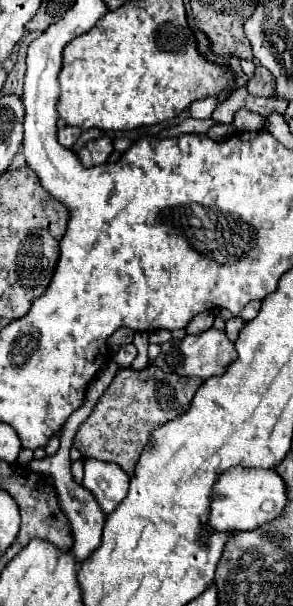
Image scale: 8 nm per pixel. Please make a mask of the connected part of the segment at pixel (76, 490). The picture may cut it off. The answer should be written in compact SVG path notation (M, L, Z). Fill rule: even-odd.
M110 360L100 372L96 372L96 376L92 378L90 386L88 386L88 396L86 396L86 402L66 420L64 424L64 430L62 430L62 438L60 438L60 450L56 452L56 456L46 456L44 460L32 460L30 462L30 470L38 472L38 474L50 474L54 480L56 480L56 494L58 494L58 500L60 500L60 508L62 512L66 514L68 522L70 522L70 528L72 528L72 536L74 538L74 546L71 548L71 553L74 554L74 558L77 561L82 562L86 560L98 546L100 546L100 538L102 538L102 526L104 526L104 520L106 516L102 514L100 506L96 504L94 496L84 488L84 486L78 486L72 478L72 472L70 472L70 458L68 458L68 452L70 452L70 446L72 446L72 440L76 436L76 430L80 428L80 424L90 416L90 412L94 410L94 404L100 400L100 396L106 392L106 388L110 386L112 378L116 376L118 372L118 364L114 360Z

